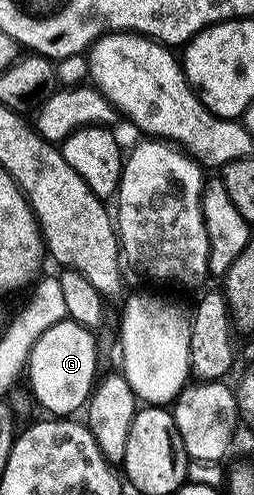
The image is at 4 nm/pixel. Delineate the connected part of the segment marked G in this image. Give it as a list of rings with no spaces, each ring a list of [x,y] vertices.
[[[64,322],[44,333],[30,355],[27,382],[37,403],[53,417],[73,417],[92,398],[99,382],[97,375],[97,338],[78,323]]]

